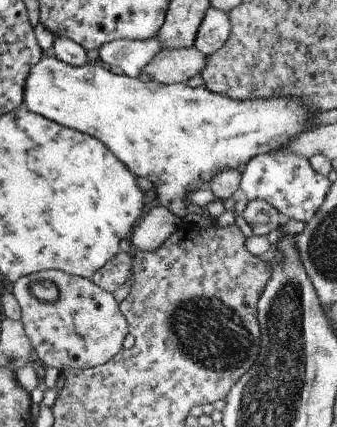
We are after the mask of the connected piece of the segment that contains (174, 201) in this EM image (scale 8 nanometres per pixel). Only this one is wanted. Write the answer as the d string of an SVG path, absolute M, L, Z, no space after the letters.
M42 55L40 61L30 68L28 77L25 79L23 87L23 105L27 107L28 111L37 113L50 121L59 123L64 127L82 132L83 134L91 135L103 143L106 149L110 151L115 158L123 163L124 166L131 172L133 176L144 177L148 179L153 185L153 191L148 195L151 202L158 203L158 205L165 207L170 213L173 213L176 217L184 218L186 212L186 205L189 204L186 195L192 193L192 191L198 191L198 189L205 189L207 183L217 174L224 170L236 170L238 165L244 165L249 159L252 159L255 155L267 154L275 152L279 148L286 146L292 139L296 138L302 132L307 132L310 128L314 127L312 121L316 117L317 111L314 108L305 106L305 103L294 96L278 96L269 98L252 98L247 100L235 100L216 92L208 91L205 87L189 87L185 82L178 82L173 84L159 84L152 80L140 81L138 78L131 78L126 74L116 75L102 67L102 65L96 65L93 61L82 64L81 66L69 66L67 63L61 62L54 55Z

